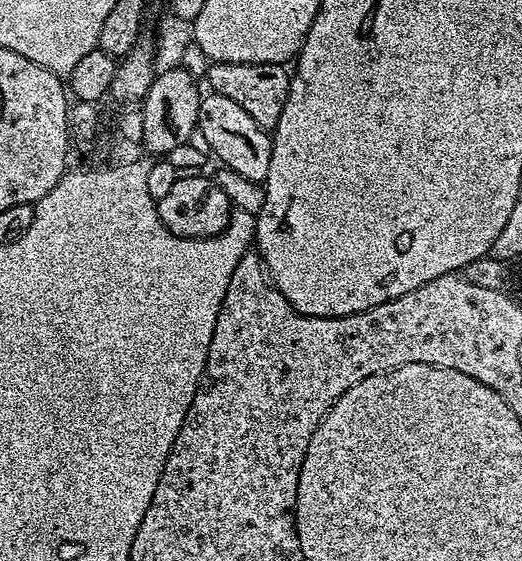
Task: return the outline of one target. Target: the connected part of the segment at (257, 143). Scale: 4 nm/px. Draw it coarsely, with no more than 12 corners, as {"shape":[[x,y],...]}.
{"shape":[[206,93],[196,133],[222,167],[264,183],[273,140],[227,96]]}

